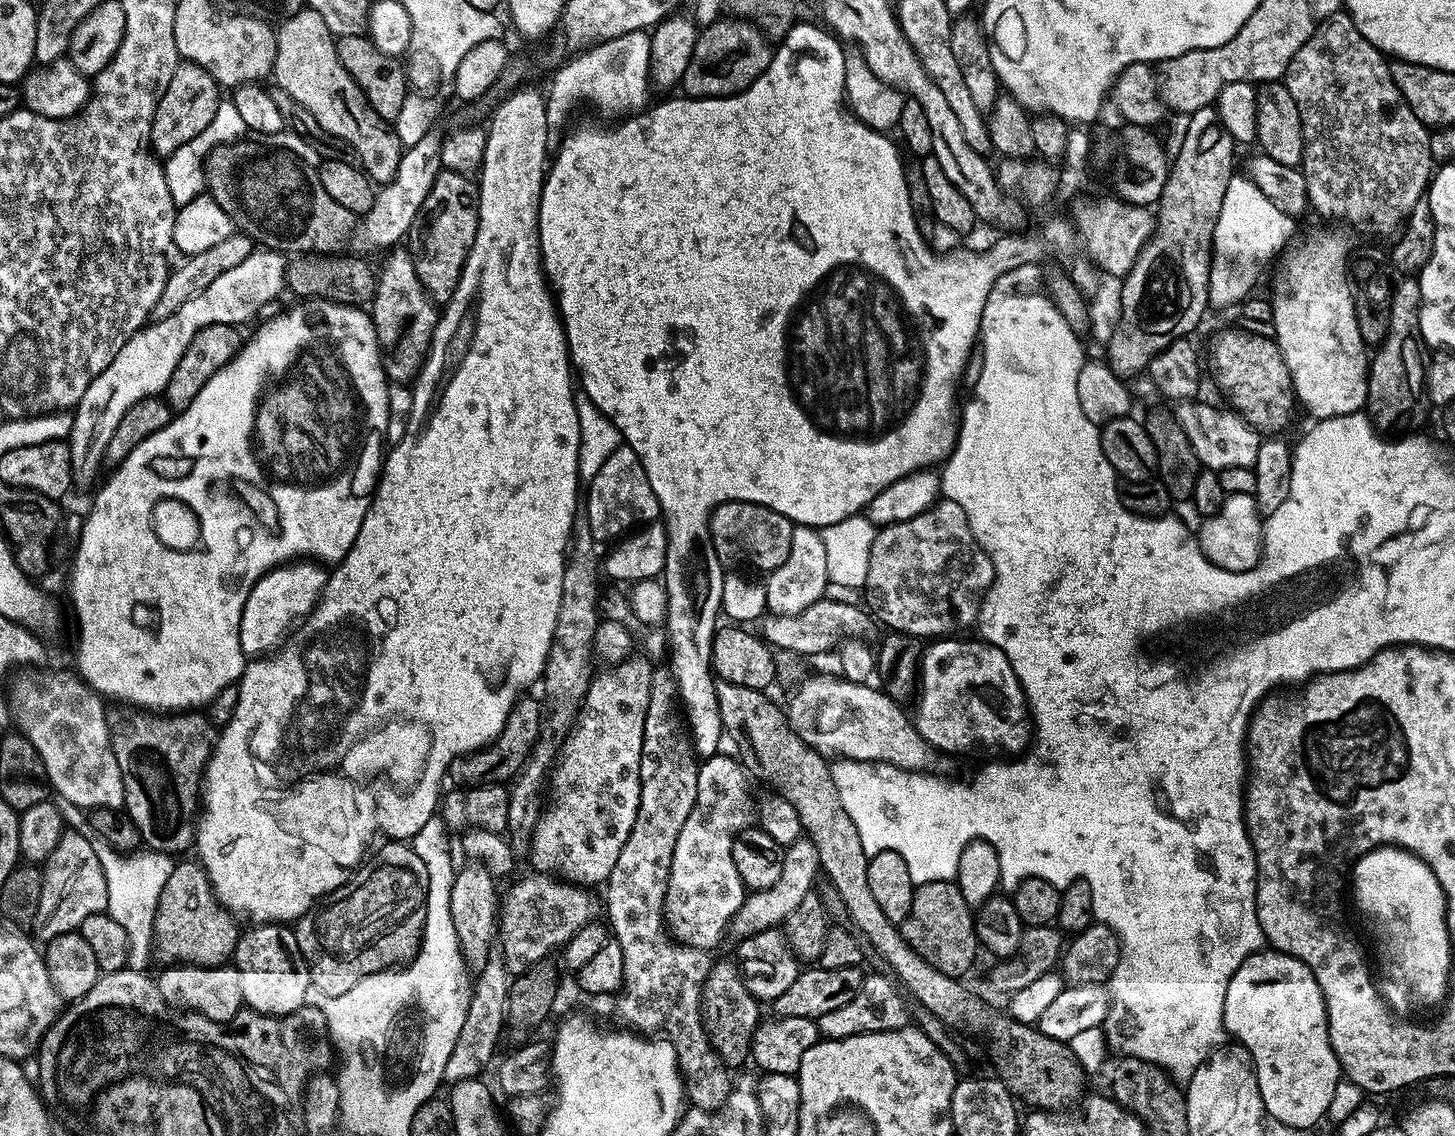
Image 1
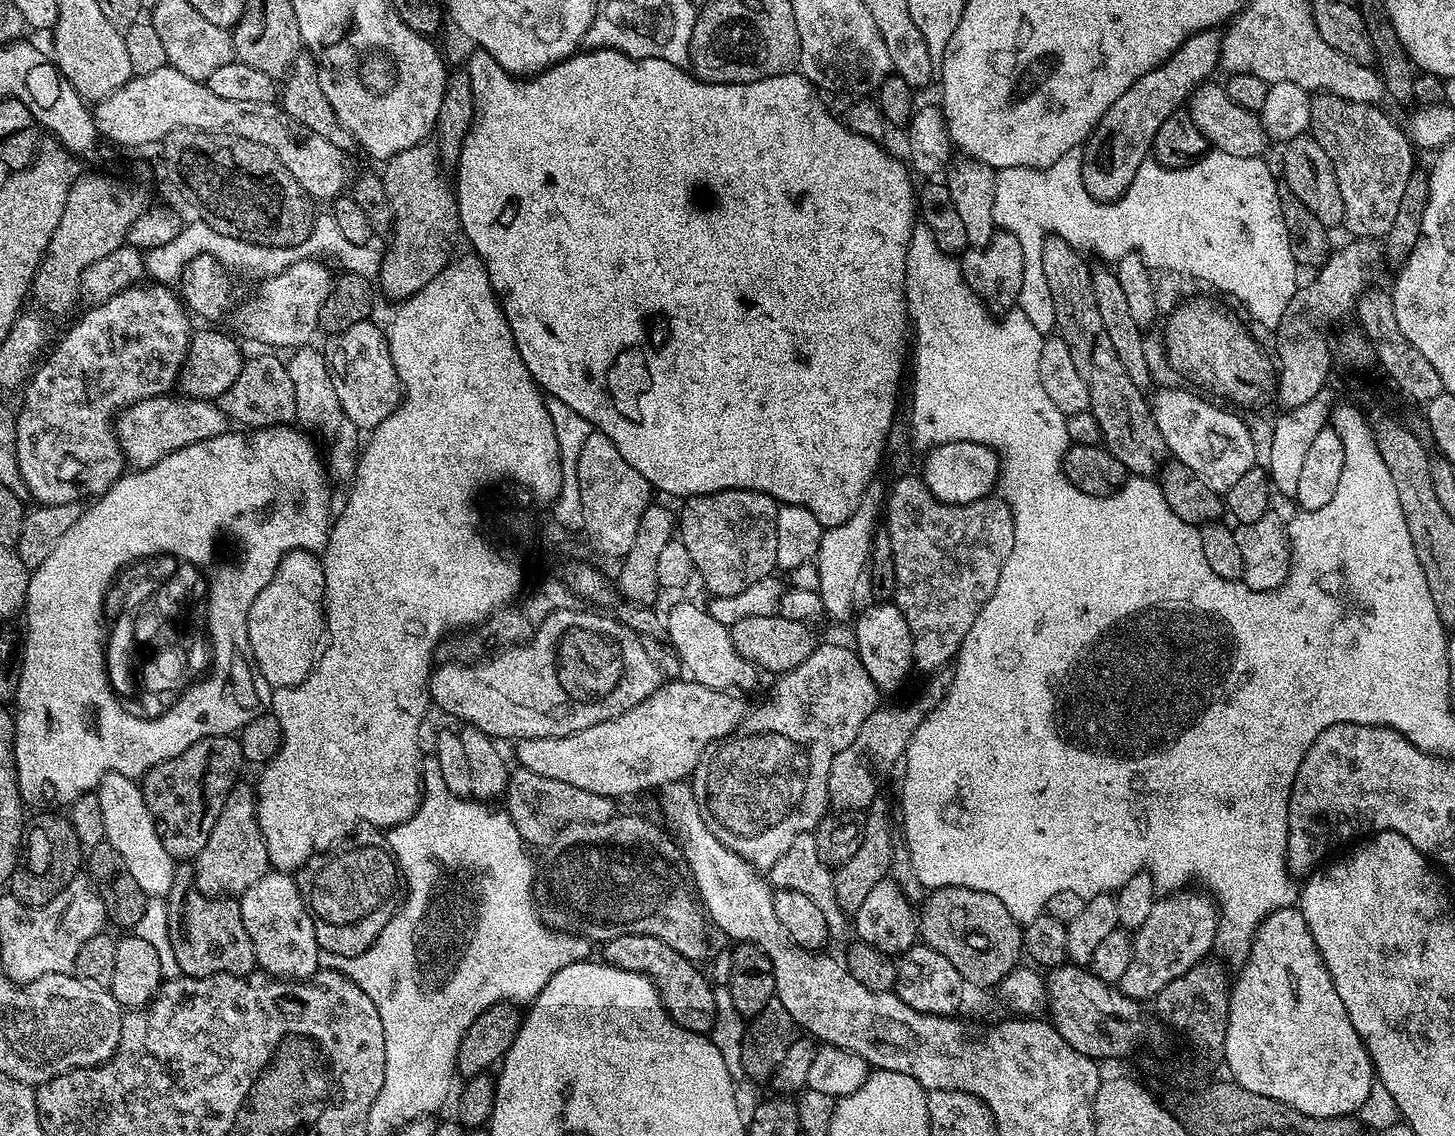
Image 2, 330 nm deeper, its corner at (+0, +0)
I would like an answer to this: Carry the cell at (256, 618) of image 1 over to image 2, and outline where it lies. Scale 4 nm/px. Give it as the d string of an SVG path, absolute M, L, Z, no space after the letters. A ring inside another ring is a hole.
M298 550L280 560L270 582L251 603L247 614L249 653L257 671L273 688L301 684L311 672L326 630L323 600L323 563L315 553Z

